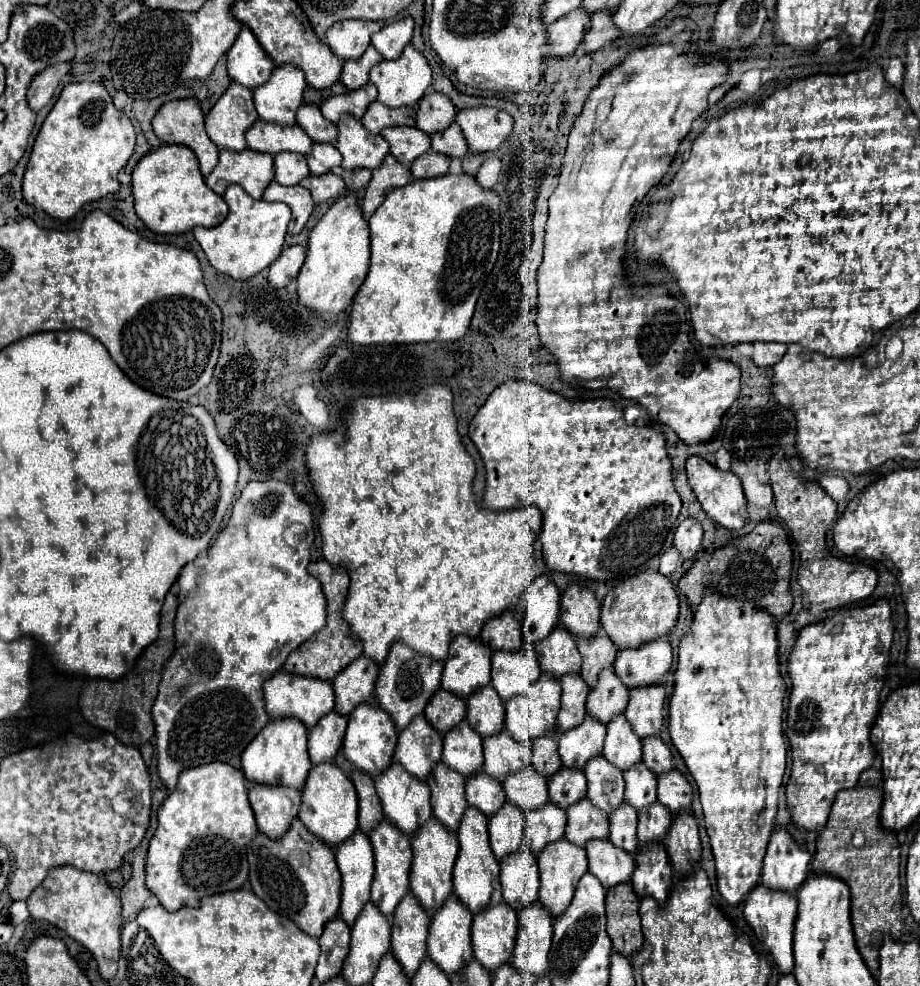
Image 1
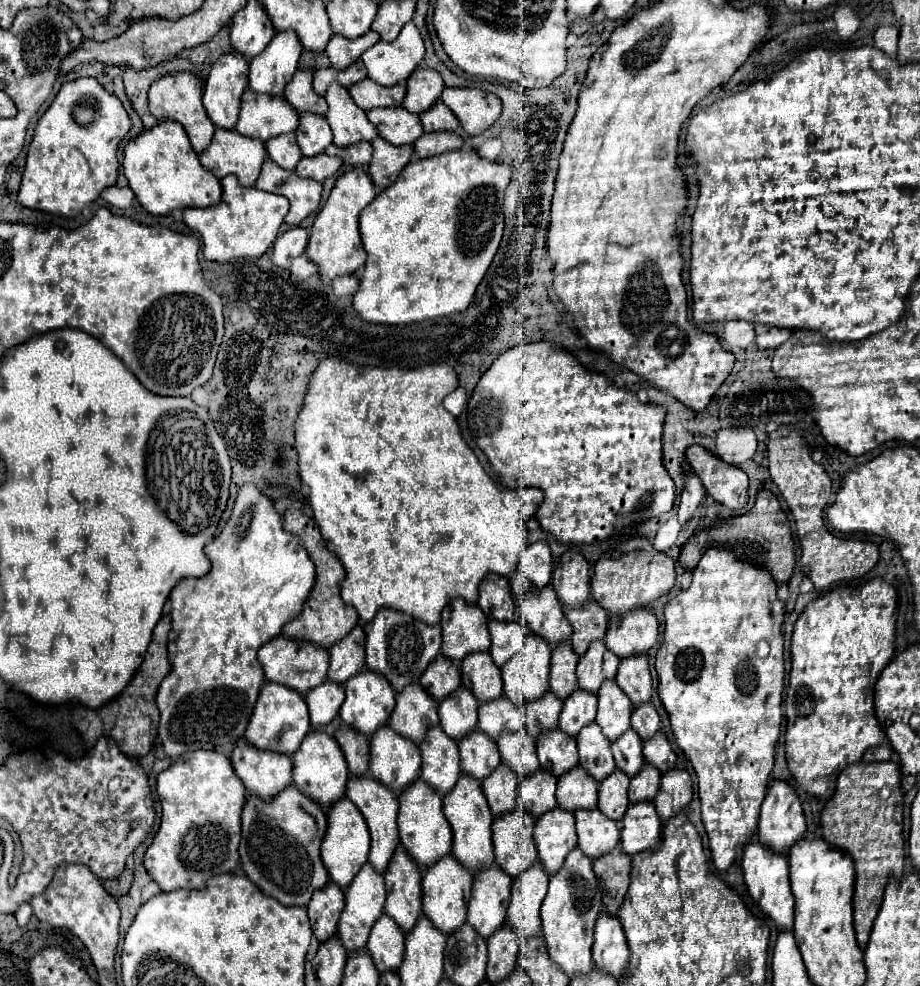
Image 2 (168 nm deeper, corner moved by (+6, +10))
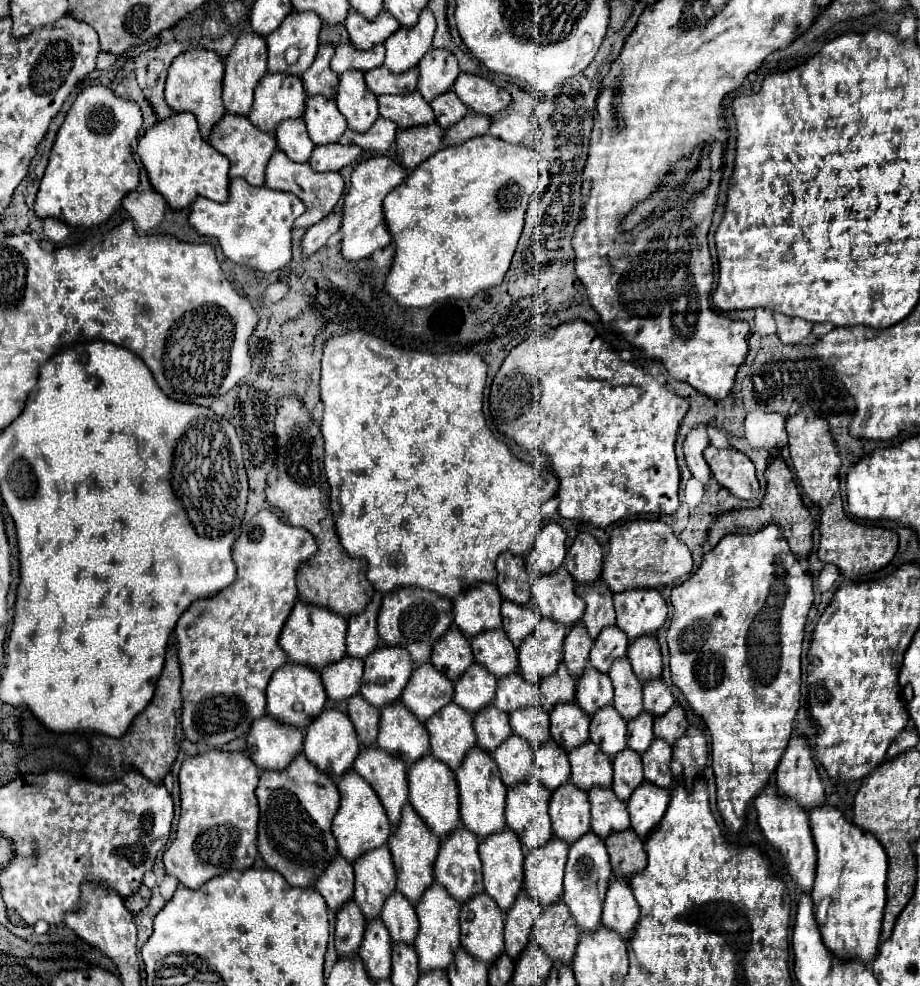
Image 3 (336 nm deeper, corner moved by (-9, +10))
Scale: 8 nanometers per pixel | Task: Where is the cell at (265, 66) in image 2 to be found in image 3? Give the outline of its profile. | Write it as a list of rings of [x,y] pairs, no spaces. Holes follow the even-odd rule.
[[[292,10],[288,18],[272,34],[268,34],[268,70],[300,76],[318,50],[318,34],[322,22],[316,14],[300,14]]]

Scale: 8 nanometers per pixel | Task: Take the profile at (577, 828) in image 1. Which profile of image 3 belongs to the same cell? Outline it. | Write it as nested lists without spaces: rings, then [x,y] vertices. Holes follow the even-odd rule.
[[[588,740],[588,746],[580,746],[580,750],[572,750],[570,754],[572,764],[572,782],[582,788],[590,790],[592,786],[612,786],[612,764],[610,758]]]

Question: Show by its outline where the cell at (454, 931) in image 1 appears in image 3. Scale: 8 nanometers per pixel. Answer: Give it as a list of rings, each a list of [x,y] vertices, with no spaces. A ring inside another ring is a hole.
[[[458,826],[448,838],[440,842],[440,852],[434,864],[434,880],[446,886],[446,890],[458,902],[466,902],[482,890],[482,862],[478,858],[478,844],[480,842],[476,842],[476,834],[468,834],[464,826]]]

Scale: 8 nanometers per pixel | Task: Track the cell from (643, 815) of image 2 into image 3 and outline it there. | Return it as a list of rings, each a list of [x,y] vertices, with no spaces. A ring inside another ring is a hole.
[[[642,782],[636,788],[636,794],[632,794],[632,798],[626,802],[632,820],[632,830],[640,838],[646,838],[662,820],[668,802],[670,802],[668,788],[660,790],[658,786],[652,786],[652,782]]]

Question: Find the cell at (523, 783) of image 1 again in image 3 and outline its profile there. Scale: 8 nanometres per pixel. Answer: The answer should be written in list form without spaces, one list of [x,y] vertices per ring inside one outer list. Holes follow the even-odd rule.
[[[538,702],[536,706],[528,706],[528,710],[516,710],[516,714],[510,714],[510,726],[518,736],[528,740],[532,748],[538,748],[550,738],[550,720],[548,714],[540,710]]]

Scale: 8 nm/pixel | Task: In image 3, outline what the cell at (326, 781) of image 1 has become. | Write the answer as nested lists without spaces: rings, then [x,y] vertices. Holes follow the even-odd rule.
[[[328,708],[328,710],[320,712],[318,718],[314,718],[308,724],[306,734],[304,734],[304,754],[318,770],[322,770],[322,772],[328,770],[334,778],[338,778],[352,768],[358,752],[360,752],[360,744],[358,744],[354,726],[344,712],[340,712],[336,708]]]

